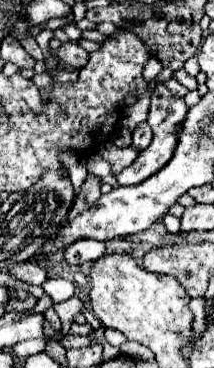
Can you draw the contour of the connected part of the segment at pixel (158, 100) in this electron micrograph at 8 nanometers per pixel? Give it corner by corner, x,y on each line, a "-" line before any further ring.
157,85
155,93
153,93
153,97
151,97
149,119
147,119
149,127
151,127
153,133
155,133
155,135
153,135
153,143
151,143
145,151
139,153
139,157
133,161
133,165
129,165
127,169
123,169
121,173
115,175
117,183
123,185
123,187
125,187
125,185
137,185
137,183
149,179
151,175
155,175
159,169
163,169
163,167
171,161
173,151
175,151
175,147
177,147
177,129
175,129
175,125
183,123
185,117
187,117
187,105
185,105
185,101
179,99
179,97
175,97
165,85

